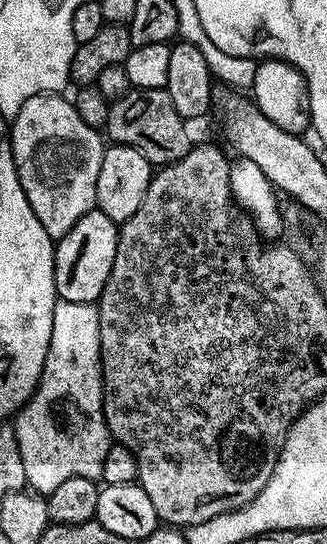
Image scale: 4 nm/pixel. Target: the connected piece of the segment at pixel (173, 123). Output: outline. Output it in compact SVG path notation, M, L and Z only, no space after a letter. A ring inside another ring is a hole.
M167 88L129 89L125 97L111 102L106 133L118 145L129 145L141 153L153 167L163 167L182 159L194 144L188 134L186 119L178 115Z

